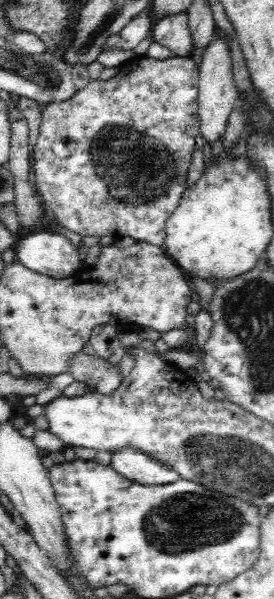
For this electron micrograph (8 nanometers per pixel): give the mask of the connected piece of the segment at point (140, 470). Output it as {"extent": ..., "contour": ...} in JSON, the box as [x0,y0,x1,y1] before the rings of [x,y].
{"extent":[109,447,181,485],"contour":[[[136,447],[111,451],[109,464],[119,475],[140,484],[161,485],[181,479],[172,467]]]}

